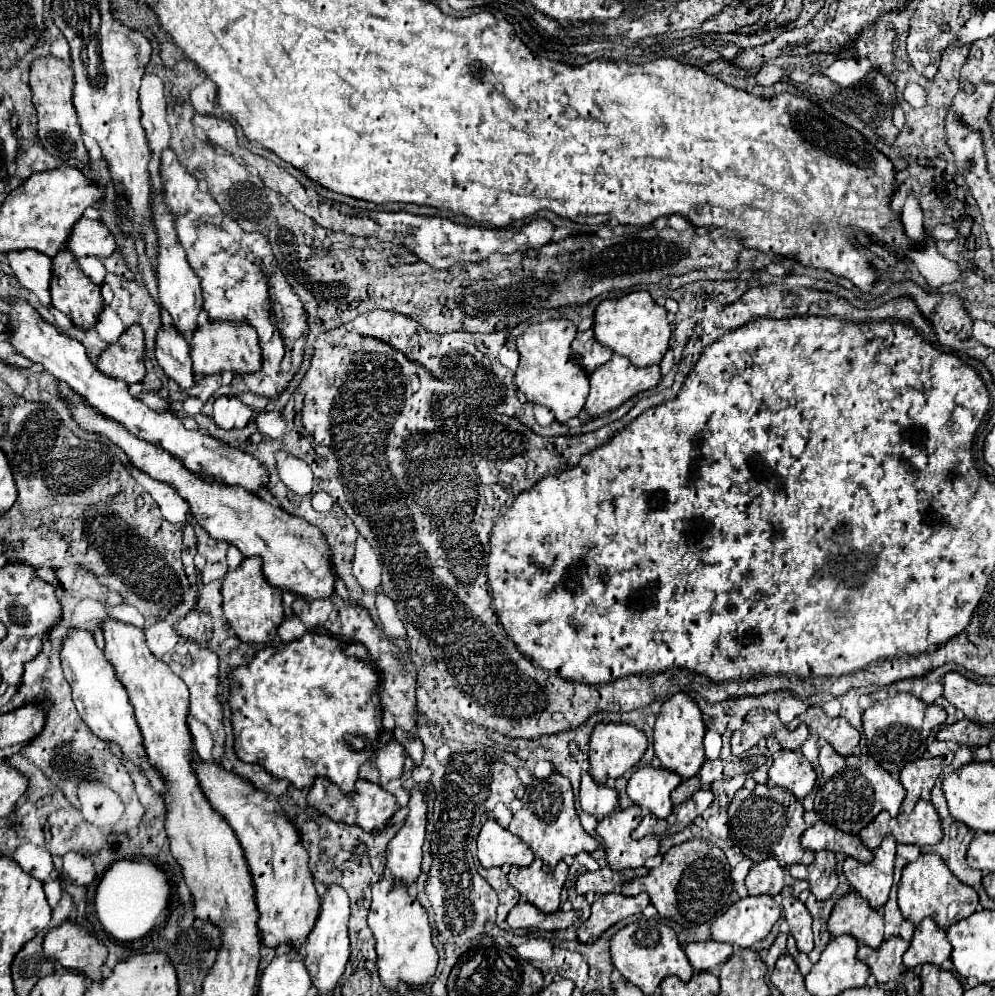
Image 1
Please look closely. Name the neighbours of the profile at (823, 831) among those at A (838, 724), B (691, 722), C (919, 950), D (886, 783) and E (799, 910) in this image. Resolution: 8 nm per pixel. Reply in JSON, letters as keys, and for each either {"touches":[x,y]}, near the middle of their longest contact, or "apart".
{"A":"apart","B":"apart","C":"apart","D":{"touches":[837,827]},"E":"apart"}

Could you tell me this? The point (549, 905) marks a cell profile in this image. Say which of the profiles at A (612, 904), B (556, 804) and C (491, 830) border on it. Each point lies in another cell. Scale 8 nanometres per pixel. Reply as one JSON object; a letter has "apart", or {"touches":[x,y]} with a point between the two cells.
{"A":"apart","B":{"touches":[542,864]},"C":{"touches":[523,866]}}

